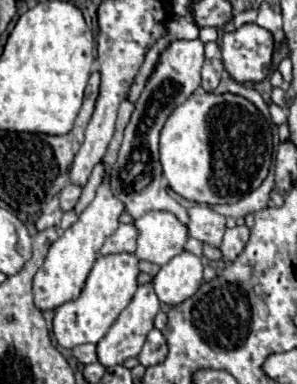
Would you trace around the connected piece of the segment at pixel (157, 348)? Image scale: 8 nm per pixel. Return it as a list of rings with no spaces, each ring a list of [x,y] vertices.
[[[152,328],[150,334],[148,334],[148,338],[146,338],[146,344],[144,344],[144,348],[142,348],[140,356],[138,356],[140,364],[146,366],[146,368],[148,368],[148,366],[156,366],[156,364],[164,362],[166,354],[168,354],[166,338],[162,336],[160,330]]]

